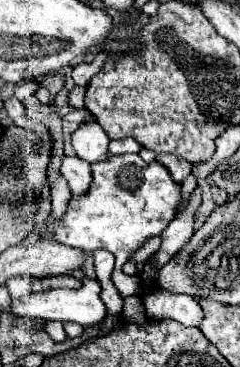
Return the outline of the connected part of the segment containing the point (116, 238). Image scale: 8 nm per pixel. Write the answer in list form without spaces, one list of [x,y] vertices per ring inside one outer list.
[[[108,154],[108,160],[92,164],[92,186],[90,190],[68,202],[66,216],[56,224],[56,230],[48,232],[46,226],[34,224],[34,214],[38,204],[30,202],[24,206],[24,216],[28,218],[34,232],[42,238],[48,234],[66,246],[80,248],[84,252],[92,252],[96,248],[104,248],[116,256],[112,273],[112,281],[122,298],[140,295],[140,280],[137,275],[126,275],[122,272],[122,264],[128,260],[128,254],[144,244],[150,236],[162,234],[164,228],[176,218],[178,208],[182,204],[182,184],[174,182],[166,166],[152,162],[146,164],[138,154]]]

